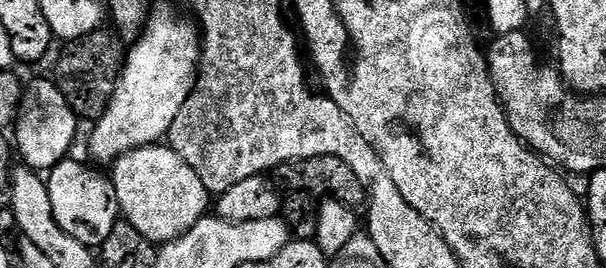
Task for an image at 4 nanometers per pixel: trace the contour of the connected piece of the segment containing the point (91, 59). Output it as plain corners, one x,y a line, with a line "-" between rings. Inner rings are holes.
101,27
82,38
69,40
63,47
65,49
56,61
54,74
58,91
66,95
66,103
76,112
77,118
84,120
85,117
89,123
95,123
106,111
120,81
120,71
126,60
125,42
121,41
115,32

